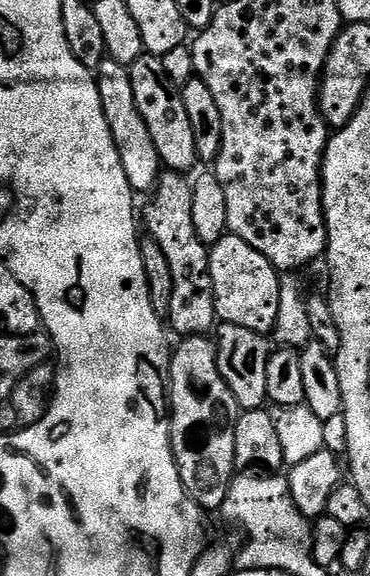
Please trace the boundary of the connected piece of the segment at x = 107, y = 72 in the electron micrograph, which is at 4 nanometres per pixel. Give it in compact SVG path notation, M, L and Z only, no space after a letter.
M107 59L100 63L96 71L96 80L100 91L100 103L104 107L104 119L108 119L108 131L112 131L116 151L120 151L124 175L128 175L128 183L133 187L135 194L149 194L157 186L164 166L156 151L156 143L152 143L152 134L148 132L148 126L140 116L140 107L136 107L130 70L125 65Z

